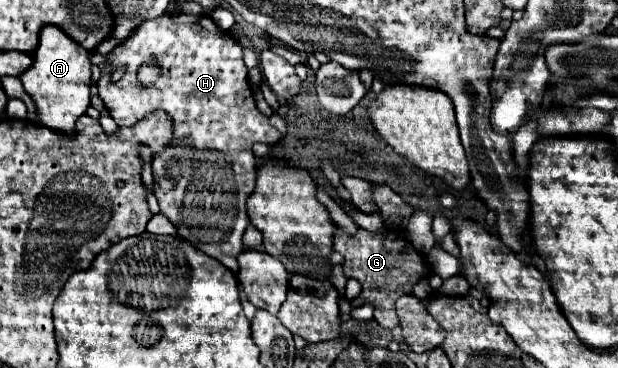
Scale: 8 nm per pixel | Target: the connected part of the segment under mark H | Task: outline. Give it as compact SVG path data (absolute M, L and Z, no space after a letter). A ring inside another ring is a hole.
M159 16L141 24L131 40L109 52L109 70L101 72L97 88L99 98L105 102L105 108L109 110L117 126L133 126L157 108L163 108L175 118L177 130L181 130L177 134L181 138L175 138L175 144L165 148L165 152L153 160L153 190L161 206L161 214L165 214L175 224L177 234L181 238L187 238L195 248L199 248L207 256L213 256L215 260L225 264L233 274L237 274L237 256L243 252L241 238L249 224L247 198L255 190L257 158L253 156L251 146L253 140L267 140L267 144L275 144L281 140L281 132L273 128L269 124L269 118L261 114L255 106L251 88L247 84L247 66L243 62L241 44L229 32L221 30L209 16ZM143 64L157 64L161 68L161 76L149 86L143 86L137 78L137 70ZM119 66L125 66L127 70L121 76L121 80L111 82L111 76ZM185 118L189 118L189 134L183 132L179 122Z

